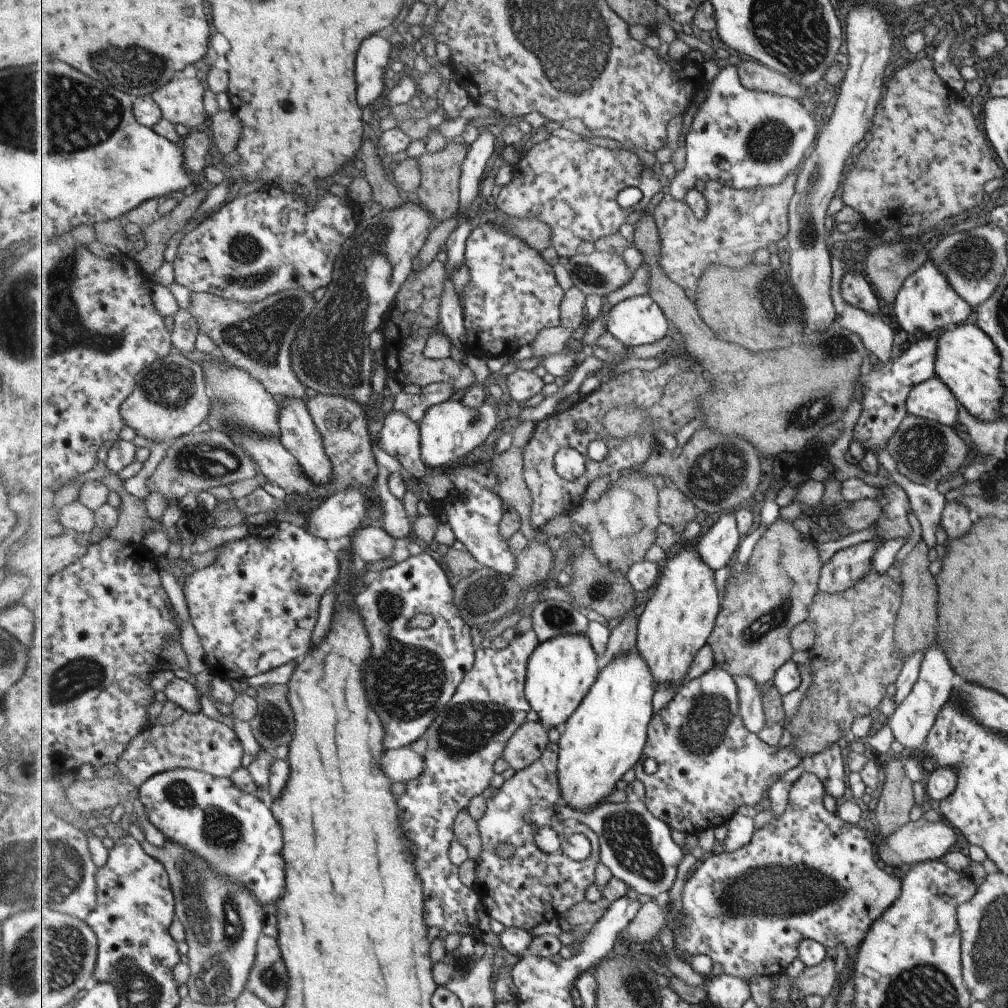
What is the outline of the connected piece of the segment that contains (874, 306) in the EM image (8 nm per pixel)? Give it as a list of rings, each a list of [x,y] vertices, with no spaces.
[[[855,270],[845,272],[839,280],[839,296],[845,300],[847,306],[859,308],[871,316],[880,314],[879,300],[877,300],[873,289],[863,276]]]

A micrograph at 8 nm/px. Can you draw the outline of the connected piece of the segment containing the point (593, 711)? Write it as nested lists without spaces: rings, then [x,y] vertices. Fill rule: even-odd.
[[[637,652],[619,656],[611,664],[601,669],[599,678],[578,711],[561,729],[559,739],[560,754],[558,760],[559,788],[566,806],[579,812],[591,812],[605,802],[605,798],[617,790],[615,784],[621,781],[623,774],[642,759],[649,736],[649,726],[654,719],[653,696],[655,696],[655,678],[649,670],[649,664]]]

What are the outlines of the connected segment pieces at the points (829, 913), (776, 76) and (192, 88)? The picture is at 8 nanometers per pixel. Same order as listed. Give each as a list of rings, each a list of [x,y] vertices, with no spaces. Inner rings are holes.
[[[806,773],[805,775],[802,775],[798,782],[795,783],[791,789],[790,803],[787,805],[787,812],[785,812],[783,816],[779,816],[779,818],[773,817],[768,824],[755,831],[751,842],[747,844],[747,846],[743,846],[741,850],[737,850],[737,852],[722,852],[720,854],[711,856],[711,858],[708,858],[706,861],[701,863],[699,868],[694,871],[692,877],[688,878],[686,881],[684,889],[681,892],[681,900],[683,902],[683,912],[681,912],[681,914],[685,916],[685,922],[683,922],[683,920],[679,920],[679,922],[677,922],[677,930],[675,930],[675,934],[673,935],[675,942],[675,953],[680,959],[683,958],[683,961],[685,960],[685,954],[689,954],[690,957],[695,956],[695,954],[705,954],[705,956],[708,956],[712,960],[713,965],[712,970],[708,976],[703,977],[705,982],[707,977],[713,978],[713,976],[721,976],[721,974],[731,974],[733,976],[742,978],[743,980],[749,981],[751,978],[753,978],[753,976],[763,976],[763,974],[767,976],[778,976],[779,974],[786,973],[788,966],[794,960],[799,958],[799,947],[801,946],[802,940],[805,939],[815,940],[815,942],[819,942],[819,944],[822,944],[828,949],[828,951],[831,952],[837,944],[842,944],[845,948],[846,956],[849,959],[853,959],[856,956],[858,951],[857,949],[862,943],[865,933],[869,930],[871,923],[873,923],[874,920],[882,914],[882,912],[885,912],[886,908],[889,908],[889,906],[891,906],[891,904],[897,900],[897,897],[899,896],[899,890],[901,890],[901,878],[897,878],[897,876],[891,876],[883,871],[883,866],[881,866],[874,858],[874,846],[871,846],[871,837],[865,832],[865,829],[862,826],[847,824],[846,822],[843,822],[837,815],[825,810],[823,803],[821,802],[822,793],[824,790],[825,789],[822,787],[822,781],[820,781],[814,774]]]
[[[740,60],[736,65],[741,82],[748,89],[756,91],[775,93],[781,96],[788,96],[794,99],[803,98],[809,91],[806,91],[797,82],[787,78],[785,74],[771,69],[759,61]]]
[[[201,76],[186,78],[175,77],[152,94],[159,104],[165,119],[174,125],[183,124],[186,127],[200,130],[209,118],[205,110],[205,86],[201,84]]]

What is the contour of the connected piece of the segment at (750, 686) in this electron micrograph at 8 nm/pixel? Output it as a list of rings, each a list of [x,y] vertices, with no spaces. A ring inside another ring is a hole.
[[[739,674],[733,678],[739,690],[739,709],[743,722],[752,733],[759,734],[766,727],[764,693],[759,690],[759,684],[747,674]]]

